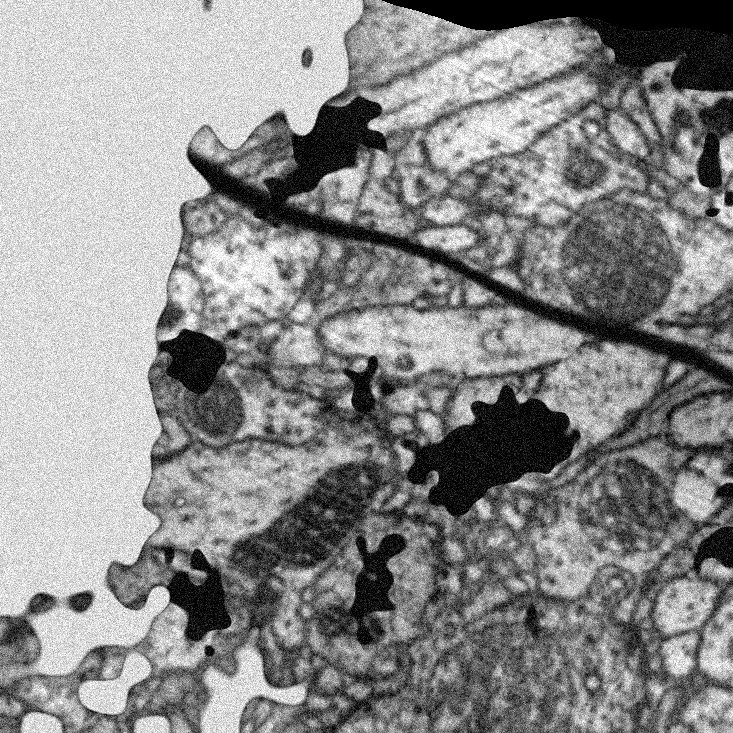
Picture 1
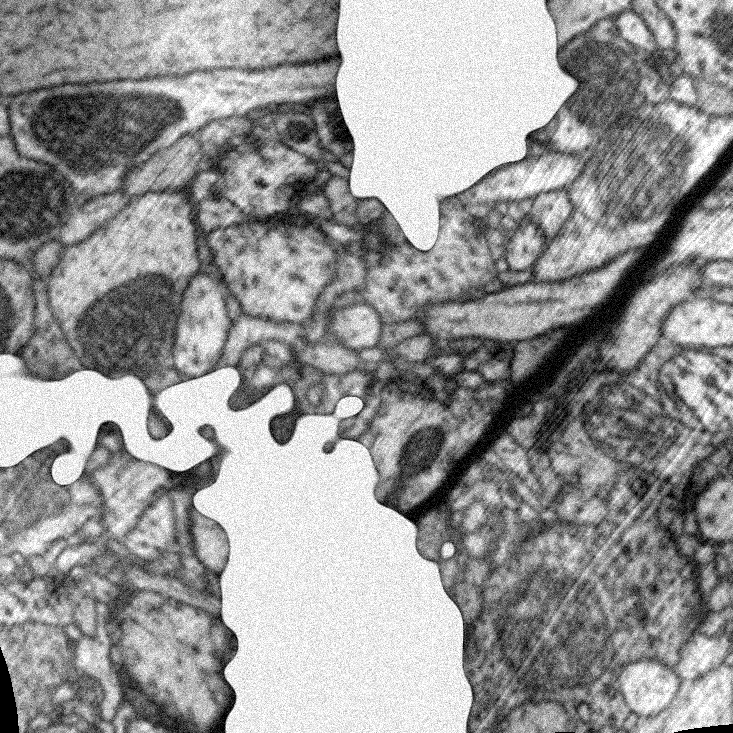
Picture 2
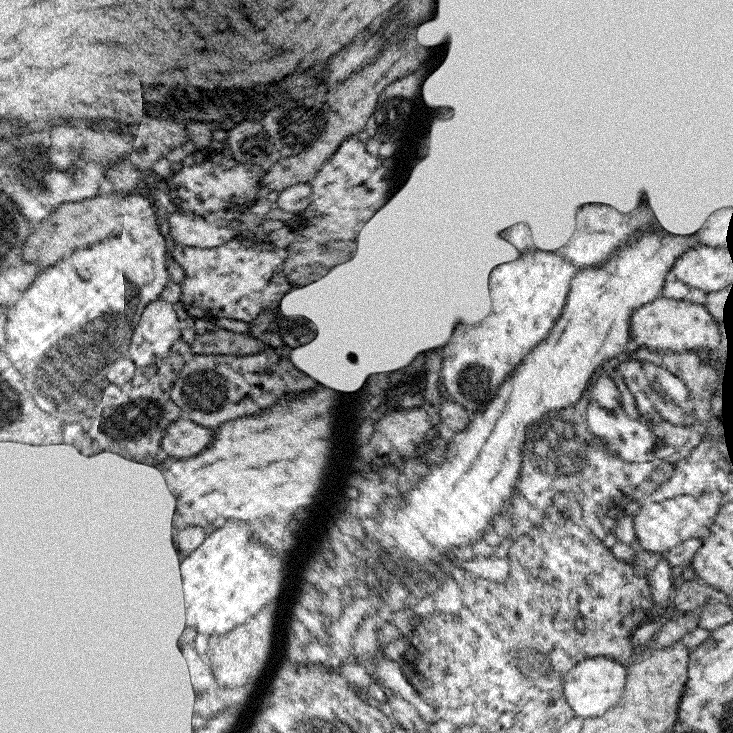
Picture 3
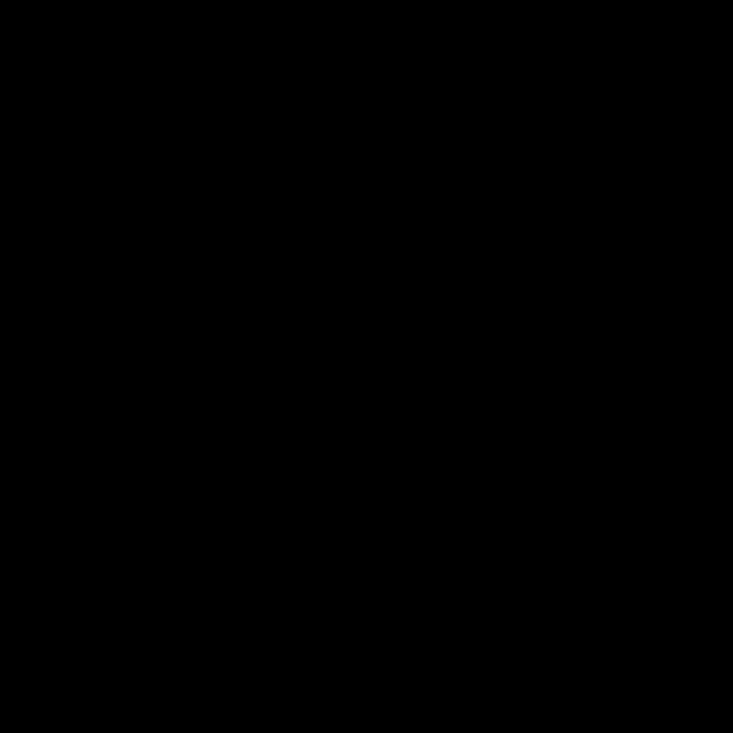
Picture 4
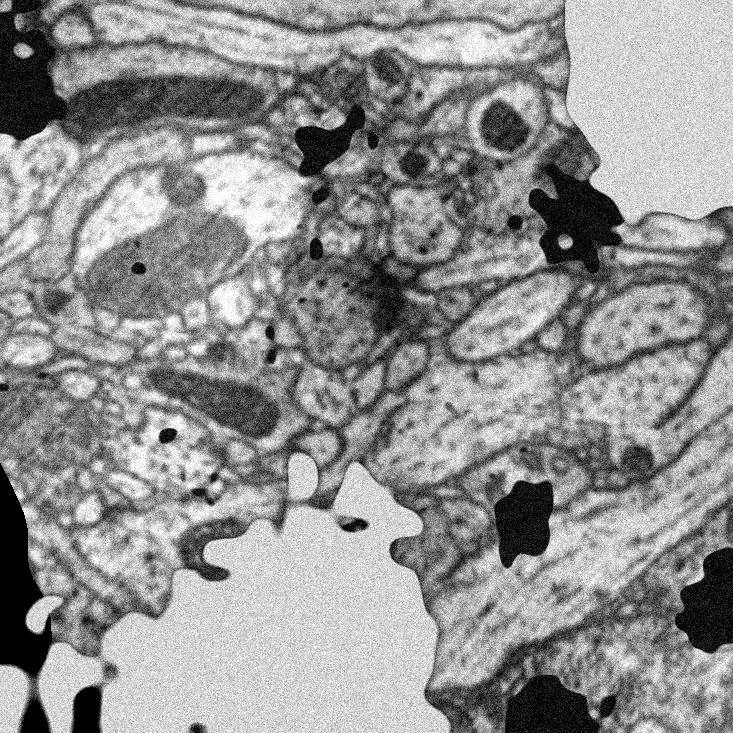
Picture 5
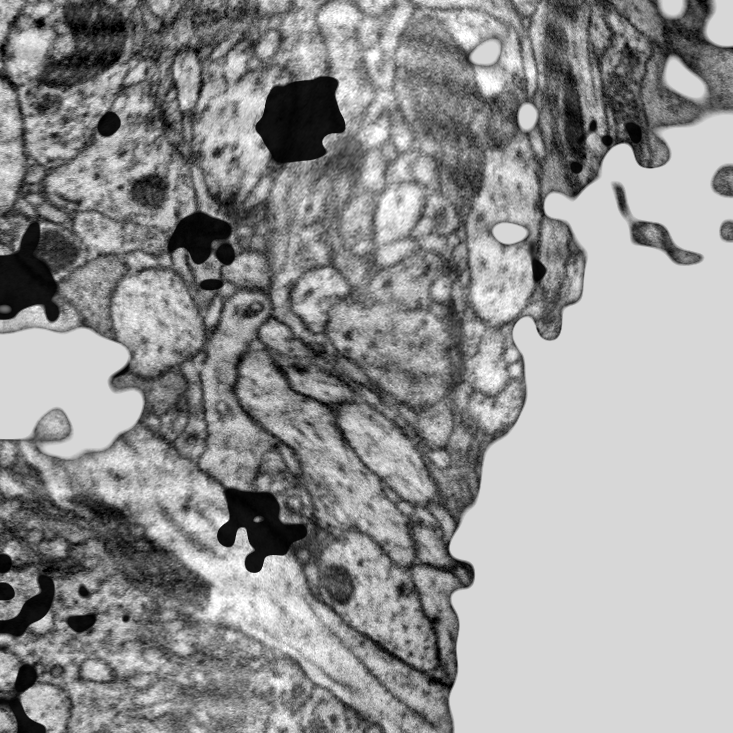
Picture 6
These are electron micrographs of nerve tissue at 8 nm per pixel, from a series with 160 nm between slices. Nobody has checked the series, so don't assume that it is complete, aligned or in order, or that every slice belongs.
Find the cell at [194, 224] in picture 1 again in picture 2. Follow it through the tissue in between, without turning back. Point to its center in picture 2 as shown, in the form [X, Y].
[217, 212]

